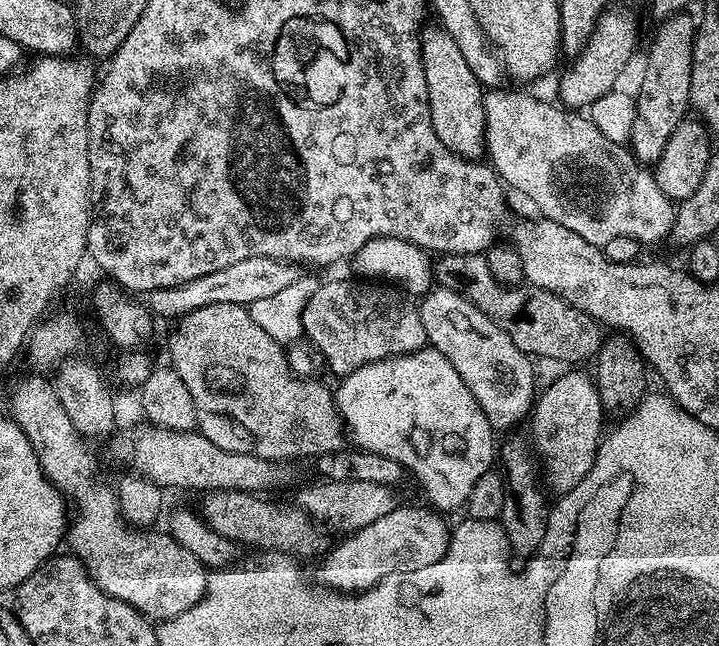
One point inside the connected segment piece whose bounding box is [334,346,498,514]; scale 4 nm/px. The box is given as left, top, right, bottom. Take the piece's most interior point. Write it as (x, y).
(414, 409)

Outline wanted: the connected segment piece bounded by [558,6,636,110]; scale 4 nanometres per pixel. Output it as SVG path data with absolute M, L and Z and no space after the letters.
M616 6L609 7L597 20L596 28L590 34L588 44L581 50L580 55L571 61L572 64L564 72L564 77L560 80L559 103L569 110L588 110L592 103L602 94L613 91L620 80L620 75L624 72L624 67L632 60L632 51L636 48L636 20L628 12L619 12Z

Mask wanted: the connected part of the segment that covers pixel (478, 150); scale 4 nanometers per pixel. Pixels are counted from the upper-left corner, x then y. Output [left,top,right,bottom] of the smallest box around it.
[420,26,486,161]

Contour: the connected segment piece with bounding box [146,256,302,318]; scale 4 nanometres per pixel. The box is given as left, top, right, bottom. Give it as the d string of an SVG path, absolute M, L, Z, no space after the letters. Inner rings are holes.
M261 256L246 258L243 262L234 262L234 266L214 270L214 274L202 274L202 278L194 278L185 284L149 292L146 296L146 304L157 317L172 316L171 318L179 318L187 312L193 312L202 306L210 306L214 302L251 306L261 298L270 298L271 295L286 290L286 286L298 282L301 275L301 265L296 262L262 258Z

